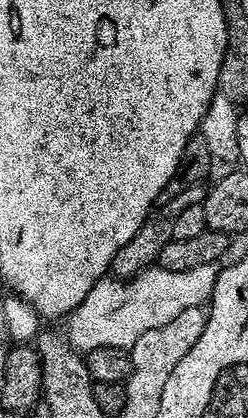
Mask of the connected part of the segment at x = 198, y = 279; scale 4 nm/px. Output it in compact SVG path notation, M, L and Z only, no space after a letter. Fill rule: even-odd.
M217 263L198 265L195 269L172 271L152 265L132 278L106 277L83 297L81 304L67 316L67 338L79 352L99 349L103 345L132 349L147 329L159 329L183 313L183 309L205 307L213 298L219 267Z

